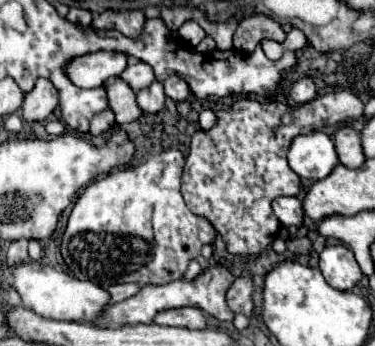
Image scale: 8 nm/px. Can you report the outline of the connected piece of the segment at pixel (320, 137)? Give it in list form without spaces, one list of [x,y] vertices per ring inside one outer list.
[[[321,131],[297,135],[291,141],[287,159],[289,159],[289,167],[299,177],[311,181],[319,181],[327,177],[331,169],[337,165],[337,153],[333,141]]]

